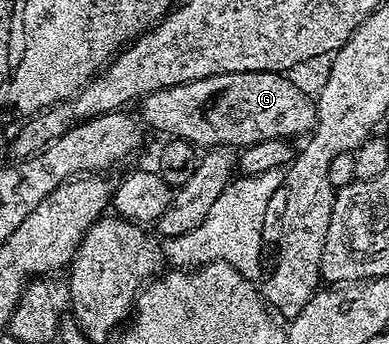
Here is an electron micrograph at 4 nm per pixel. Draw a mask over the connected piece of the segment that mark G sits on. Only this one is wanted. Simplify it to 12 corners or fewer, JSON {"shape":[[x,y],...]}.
{"shape":[[274,70],[146,94],[138,117],[195,148],[303,130],[315,103]]}

